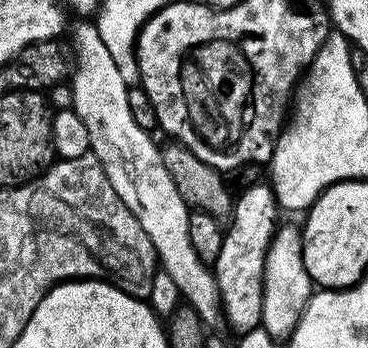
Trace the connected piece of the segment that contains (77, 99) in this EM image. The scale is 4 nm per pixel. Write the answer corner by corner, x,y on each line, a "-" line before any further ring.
91,20
80,22
83,23
75,30
74,64
69,82
70,105
88,129
90,153
101,164
106,179
121,197
121,202
145,229
162,271
176,284
184,301
198,312
208,331
225,330
227,325
222,315
215,275
197,256
189,240
188,216
191,212
165,168
162,149
151,140
152,135
133,120
128,100
129,86
117,72
113,57
98,35
96,23

